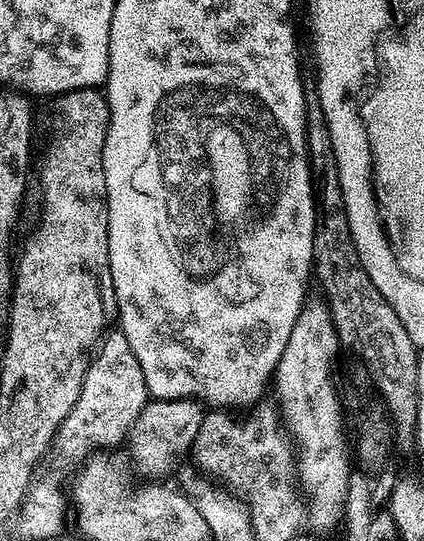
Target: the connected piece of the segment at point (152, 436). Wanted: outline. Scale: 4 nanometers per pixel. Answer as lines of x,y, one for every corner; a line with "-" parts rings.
152,399
141,410
129,433
132,462
149,476
147,478
169,475
175,463
190,453
197,438
197,430
201,430
204,415
204,405
198,400

